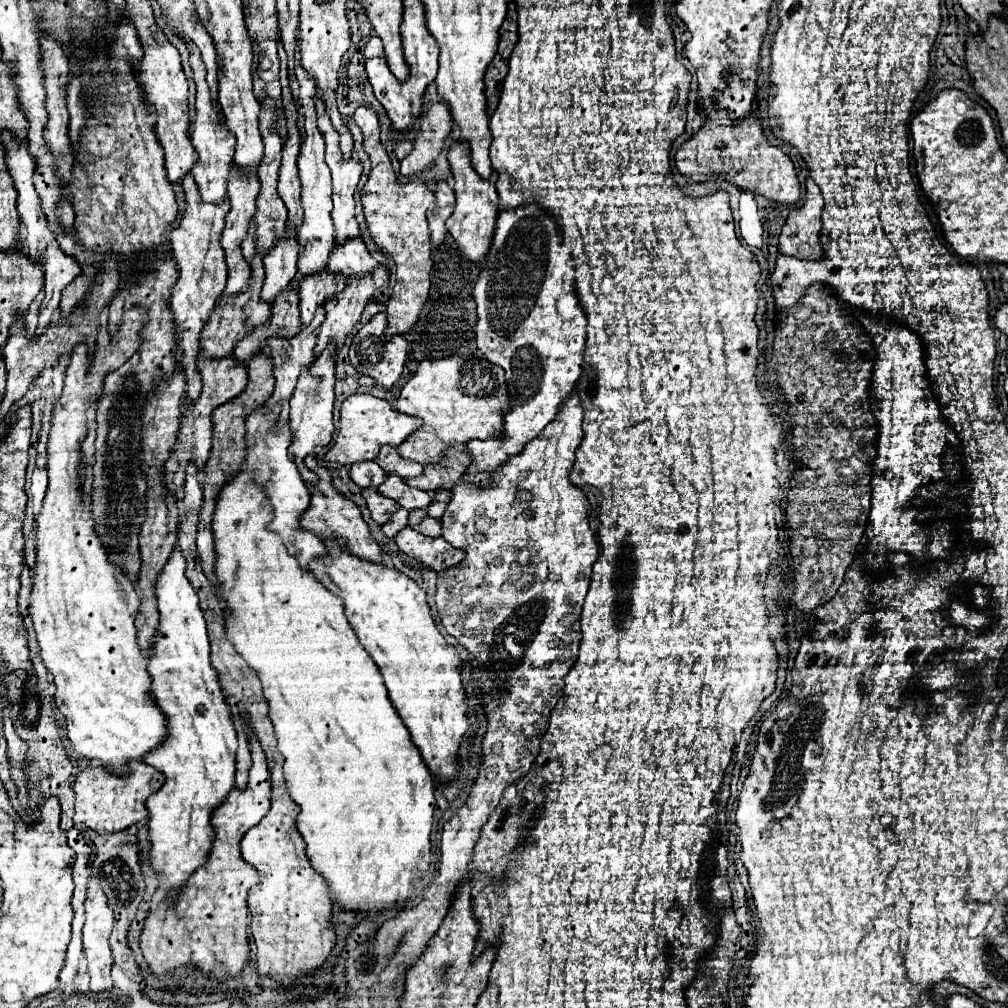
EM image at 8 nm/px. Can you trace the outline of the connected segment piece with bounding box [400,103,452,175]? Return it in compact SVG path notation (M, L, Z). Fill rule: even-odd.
M430 103L428 111L420 119L420 133L412 141L412 151L400 161L400 173L412 175L428 169L440 155L452 121L444 103Z

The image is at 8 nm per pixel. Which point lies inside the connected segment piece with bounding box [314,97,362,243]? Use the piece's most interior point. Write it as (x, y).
(346, 173)

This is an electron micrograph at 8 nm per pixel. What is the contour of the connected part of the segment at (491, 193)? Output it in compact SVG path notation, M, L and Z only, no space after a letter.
M456 141L450 151L448 151L448 163L454 173L456 185L456 209L448 217L446 227L450 235L456 239L460 251L464 257L484 257L488 253L488 245L492 243L492 233L498 217L498 193L496 193L496 179L498 173L494 171L488 179L482 179L474 169L472 169L472 157L470 157L470 147L464 141Z

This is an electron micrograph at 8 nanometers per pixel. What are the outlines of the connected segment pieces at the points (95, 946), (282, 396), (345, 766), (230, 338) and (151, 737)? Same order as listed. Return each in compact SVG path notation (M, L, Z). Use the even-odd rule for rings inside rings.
M96 879L88 881L88 893L86 893L86 923L84 923L84 951L88 957L88 975L90 975L90 989L92 991L110 991L112 989L112 951L110 951L110 933L114 925L114 913L108 907L108 899Z
M318 307L318 313L314 315L314 319L310 321L310 325L306 329L302 329L296 337L288 339L288 337L270 337L268 339L268 347L270 347L270 355L272 355L272 361L274 361L274 377L276 377L276 387L274 387L274 393L270 395L270 399L266 401L266 407L274 407L276 403L282 403L282 413L280 413L280 419L278 423L288 423L288 401L292 397L292 389L296 387L296 381L300 377L300 371L304 367L308 367L316 357L314 357L314 347L316 347L316 337L318 337L318 331L320 331L320 325L324 321L324 315L326 311L322 307Z
M240 471L234 475L228 485L220 491L216 499L216 509L212 517L212 533L214 533L214 549L216 549L216 565L214 573L218 577L218 595L226 601L224 609L224 625L226 625L226 637L234 645L236 653L242 655L242 659L256 671L264 699L268 701L268 715L274 723L276 739L278 739L278 751L284 755L284 777L286 777L286 789L292 801L300 807L300 813L296 817L296 827L300 835L306 841L306 855L312 863L312 867L328 881L332 903L336 909L354 909L354 911L378 911L384 907L392 907L400 901L404 901L416 887L416 883L426 875L430 865L430 831L432 831L432 813L434 813L434 783L428 767L424 765L416 745L410 739L408 729L400 721L398 713L392 709L392 703L388 701L388 693L384 689L384 681L380 677L380 671L376 669L376 663L370 659L370 655L360 645L356 633L352 631L346 615L344 615L344 601L330 593L310 571L302 569L298 561L288 555L282 539L268 531L268 523L274 519L274 509L268 501L268 495L262 485L256 485L252 475L246 471Z
M256 253L254 259L250 261L252 267L252 277L248 281L248 289L244 293L238 295L222 295L206 323L206 327L202 329L202 355L210 357L210 359L222 359L226 355L232 355L234 345L246 335L250 333L254 327L262 325L264 321L268 321L270 317L270 303L260 301L260 291L262 291L262 283L264 283L264 265L262 265L262 257Z
M136 305L128 309L118 325L118 331L110 337L106 347L96 347L90 357L90 349L80 343L72 349L72 359L66 369L64 389L60 399L54 405L50 419L50 435L46 447L46 469L48 469L48 491L36 519L36 565L32 573L32 591L30 591L30 617L36 631L36 639L40 645L40 657L46 669L54 677L56 695L54 703L62 711L68 723L68 739L72 747L90 761L100 761L96 765L126 775L128 763L132 759L144 759L144 753L158 747L158 743L166 737L166 717L160 713L158 705L154 705L150 697L150 675L146 671L146 655L142 655L138 647L138 629L134 625L140 597L126 571L116 567L100 545L102 541L96 535L96 521L90 509L90 493L92 487L84 491L86 467L84 455L80 451L82 441L88 435L88 419L86 409L90 403L100 401L104 377L118 367L122 367L142 345L140 331L148 321L146 311Z

